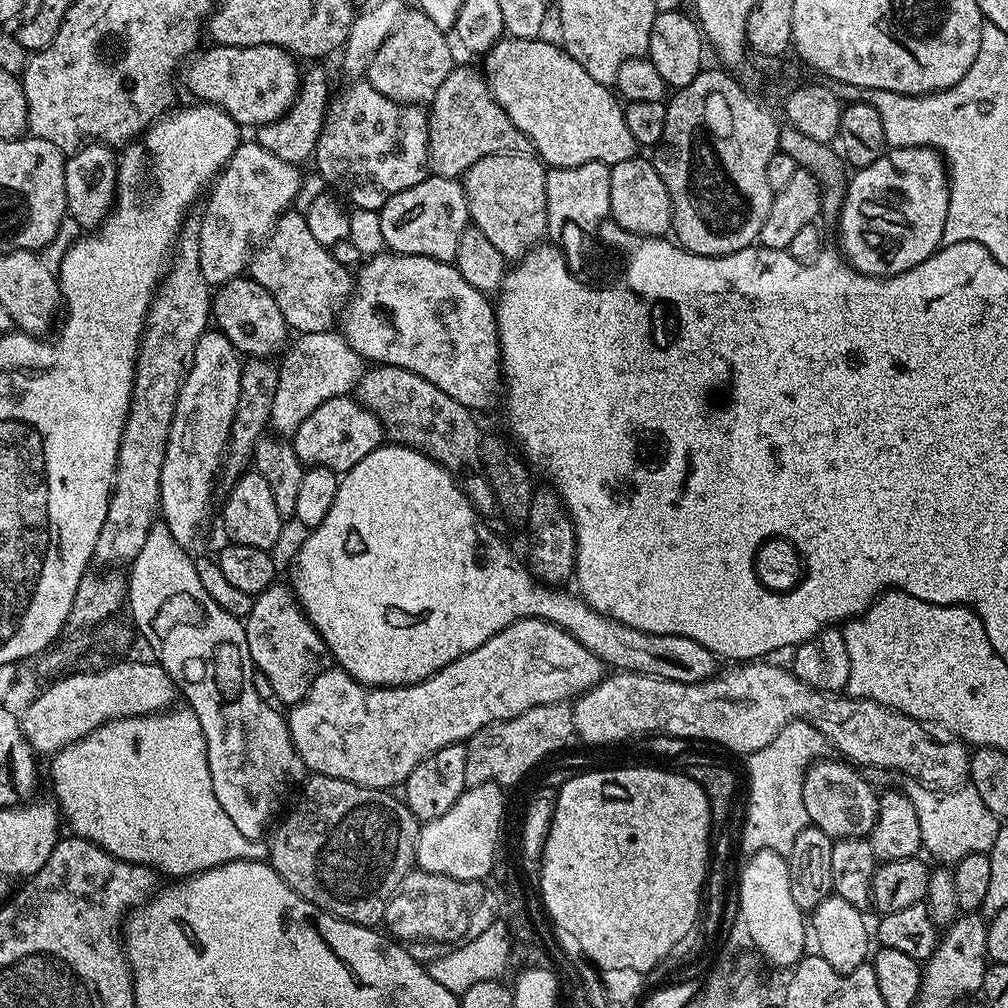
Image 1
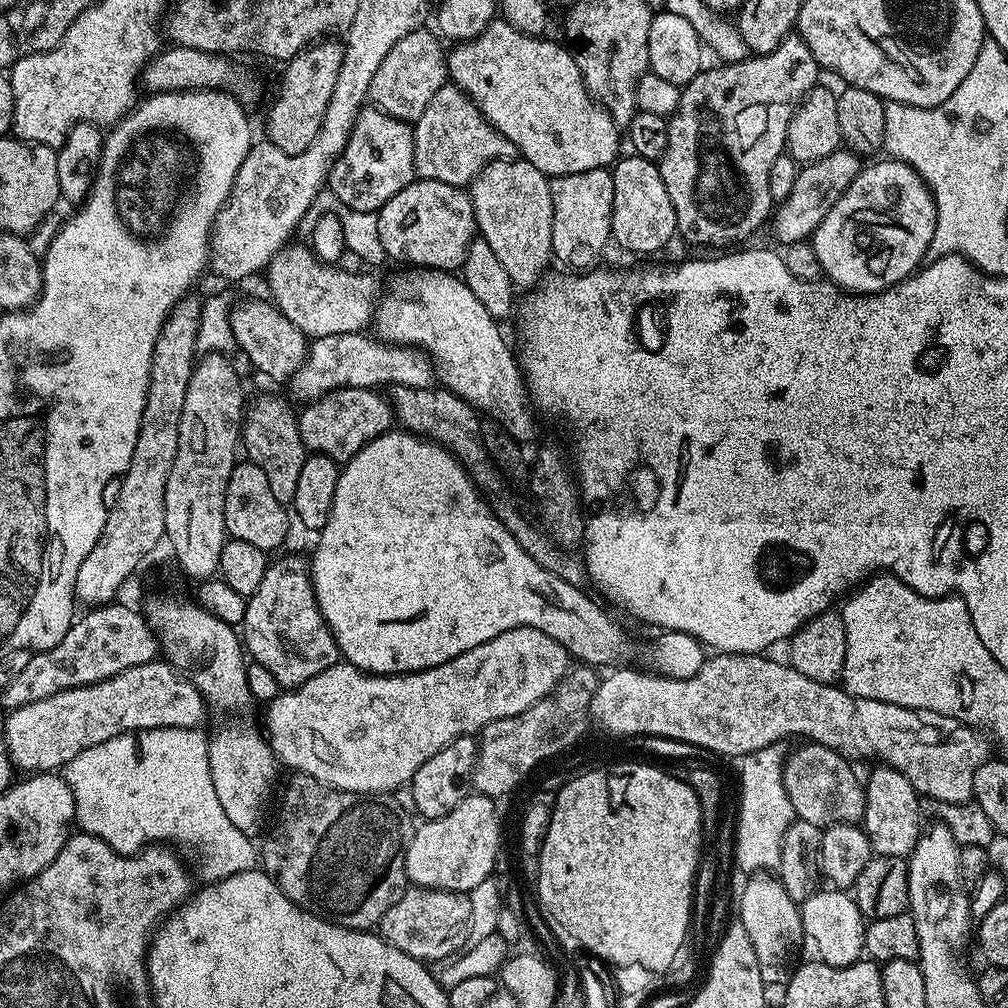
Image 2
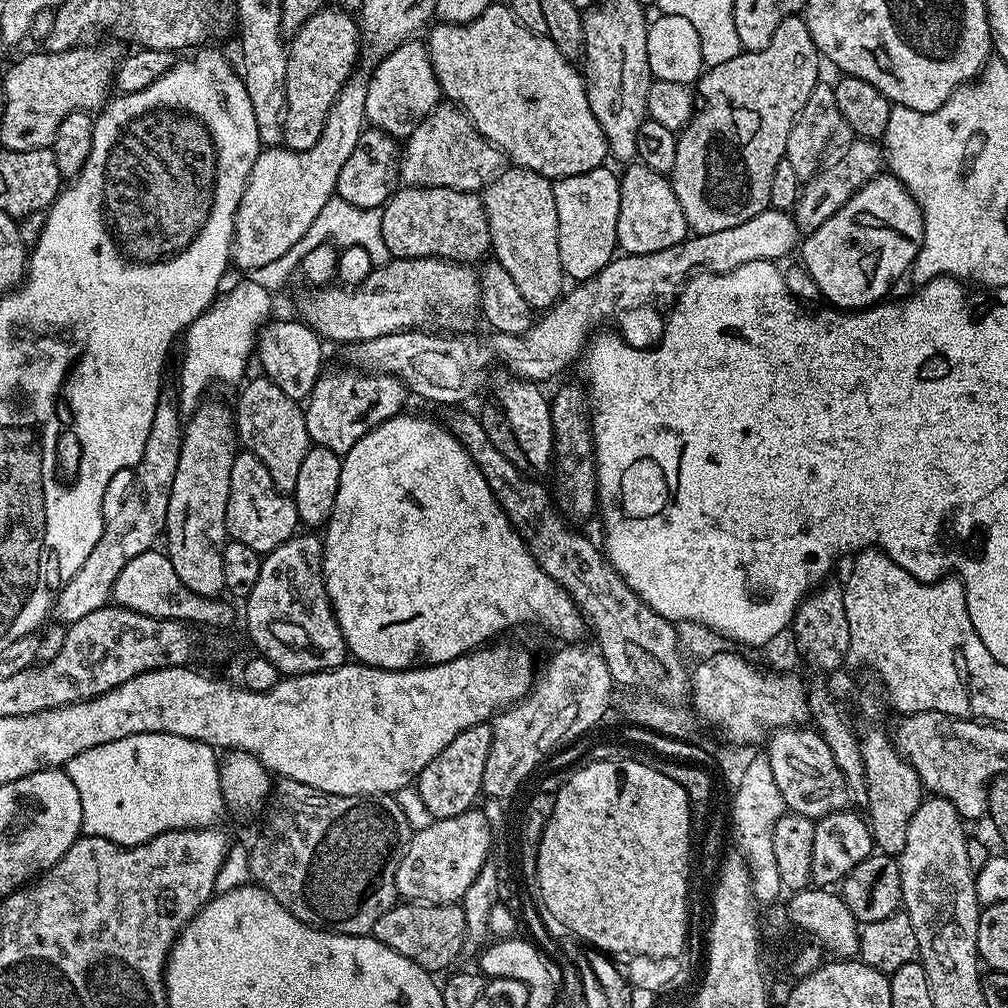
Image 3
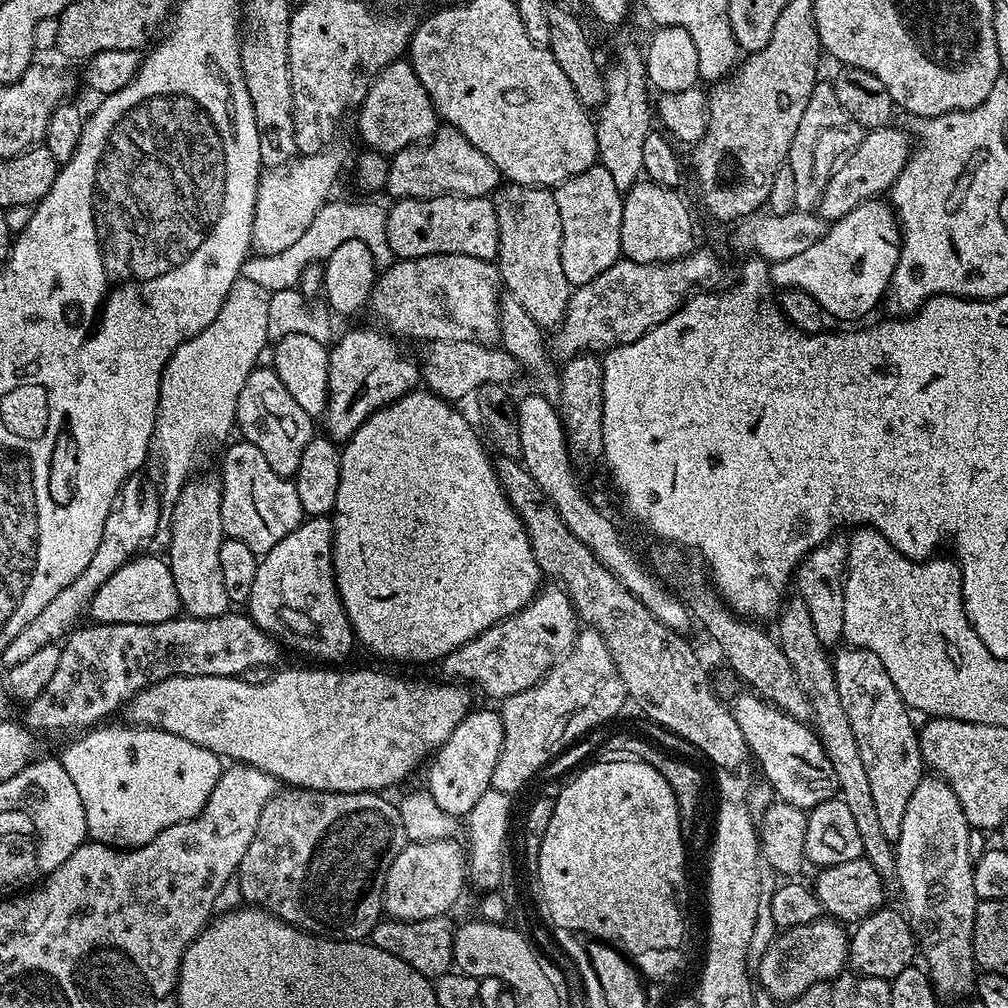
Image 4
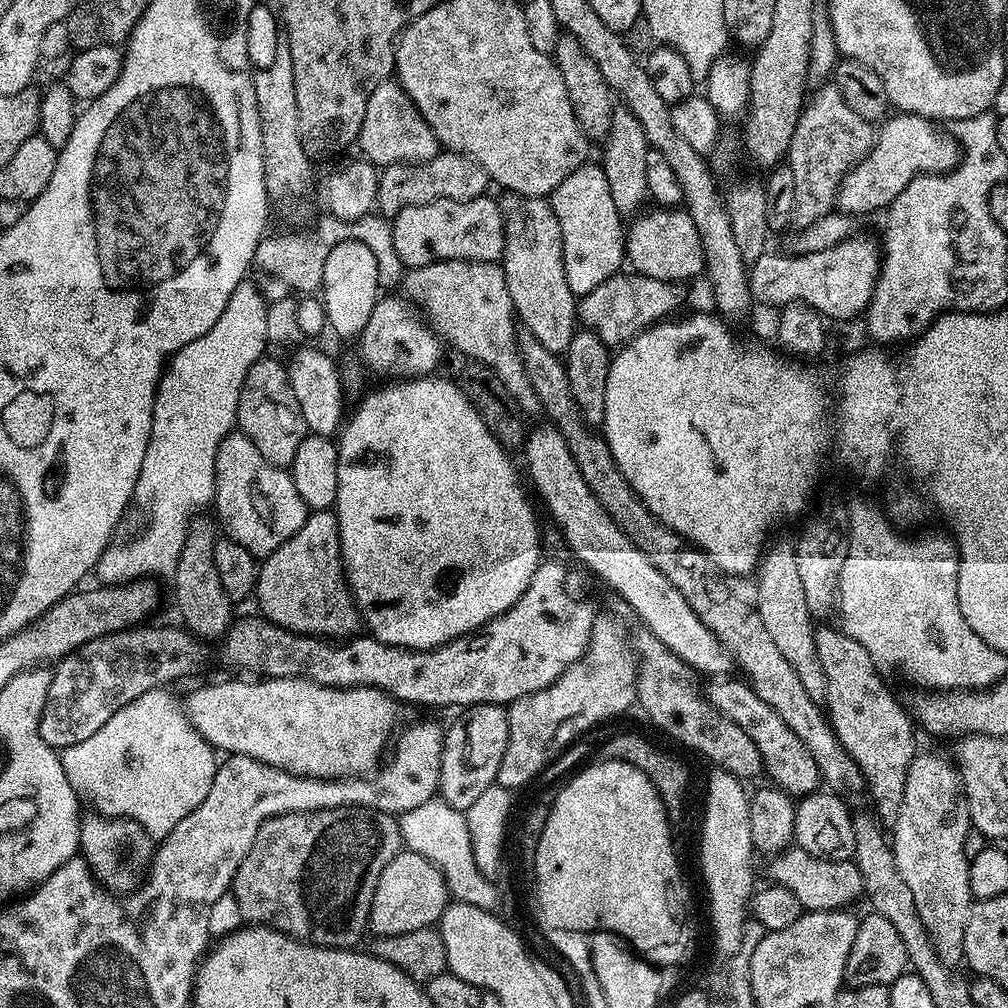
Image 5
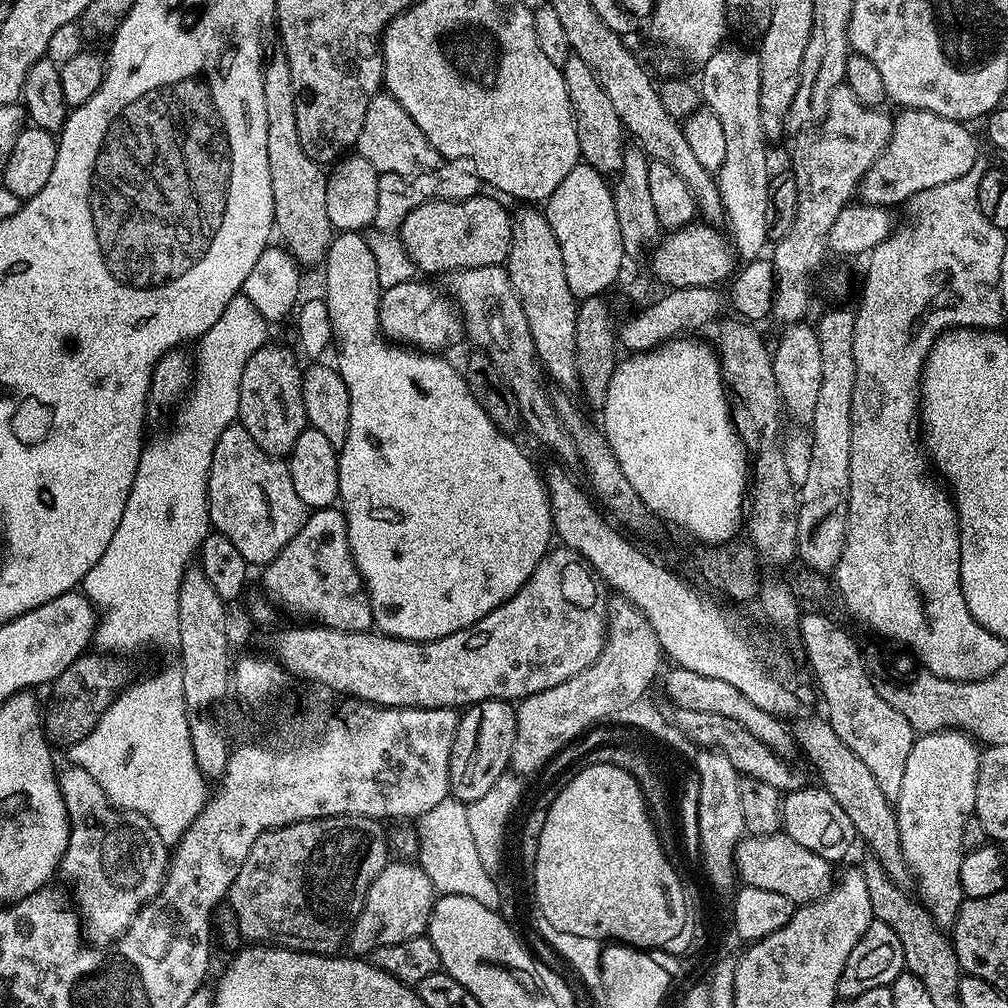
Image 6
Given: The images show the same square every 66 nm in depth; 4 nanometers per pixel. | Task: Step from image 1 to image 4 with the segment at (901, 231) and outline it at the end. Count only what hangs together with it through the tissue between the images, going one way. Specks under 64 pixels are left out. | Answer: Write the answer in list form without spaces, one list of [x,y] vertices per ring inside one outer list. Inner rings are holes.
[[[880,198],[867,200],[841,220],[831,221],[828,233],[802,254],[775,261],[770,279],[777,289],[796,289],[810,295],[831,319],[856,320],[874,311],[876,303],[885,299],[898,266],[901,239],[900,221],[891,203]]]

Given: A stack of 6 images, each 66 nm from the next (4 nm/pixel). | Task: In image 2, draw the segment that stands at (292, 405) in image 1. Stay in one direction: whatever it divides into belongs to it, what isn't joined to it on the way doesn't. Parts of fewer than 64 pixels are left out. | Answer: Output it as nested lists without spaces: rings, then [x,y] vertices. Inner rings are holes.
[[[364,332],[330,334],[309,343],[308,357],[290,381],[292,392],[300,402],[314,401],[336,388],[379,389],[380,384],[431,388],[434,384],[434,365],[428,353],[418,348],[409,348],[403,344],[385,344],[383,340],[377,340]]]

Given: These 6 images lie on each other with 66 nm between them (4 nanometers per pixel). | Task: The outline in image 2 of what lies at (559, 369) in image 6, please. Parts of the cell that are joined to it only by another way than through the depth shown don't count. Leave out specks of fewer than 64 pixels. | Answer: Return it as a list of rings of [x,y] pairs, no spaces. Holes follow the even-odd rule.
[[[523,158],[495,160],[486,164],[476,175],[470,185],[470,195],[479,239],[485,240],[490,250],[494,250],[494,255],[501,260],[517,289],[537,287],[548,263],[554,260],[554,202],[549,177]]]

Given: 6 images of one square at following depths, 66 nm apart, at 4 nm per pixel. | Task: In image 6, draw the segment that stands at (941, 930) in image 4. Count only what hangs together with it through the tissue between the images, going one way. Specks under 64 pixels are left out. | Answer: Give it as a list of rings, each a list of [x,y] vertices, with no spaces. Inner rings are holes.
[[[925,732],[912,741],[902,777],[902,790],[894,801],[902,854],[920,891],[919,901],[940,929],[951,929],[965,895],[962,886],[962,829],[976,811],[976,787],[981,749],[967,732]]]

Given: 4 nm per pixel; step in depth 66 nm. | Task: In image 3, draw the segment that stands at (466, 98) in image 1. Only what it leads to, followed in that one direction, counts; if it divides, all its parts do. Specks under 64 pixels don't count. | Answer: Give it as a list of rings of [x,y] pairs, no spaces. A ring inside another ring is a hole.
[[[448,102],[437,104],[435,110],[406,137],[406,144],[408,149],[405,147],[400,157],[400,180],[409,188],[449,188],[479,193],[506,164],[504,153],[478,134],[466,113]]]

